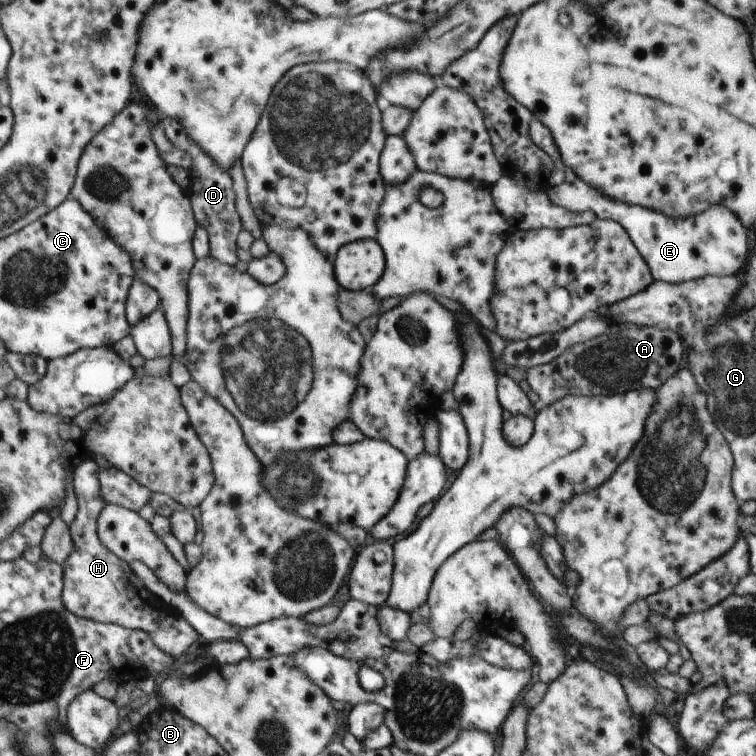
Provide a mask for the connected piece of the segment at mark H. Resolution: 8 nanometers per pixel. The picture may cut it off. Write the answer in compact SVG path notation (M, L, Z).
M95 459L84 462L75 472L75 476L76 490L80 500L80 514L78 514L74 524L71 526L76 544L75 553L68 559L66 564L63 564L66 574L63 599L67 609L81 617L97 620L104 624L119 624L134 630L145 630L148 634L152 634L154 642L157 642L166 654L171 654L177 659L180 656L184 656L192 648L192 644L196 644L198 641L204 642L202 634L200 634L199 630L196 630L196 627L181 611L171 604L165 603L160 595L151 590L145 579L135 570L134 564L120 558L116 552L112 552L104 544L103 539L100 538L99 521L108 502L106 502L106 498L102 494L101 468L98 466L98 462Z

